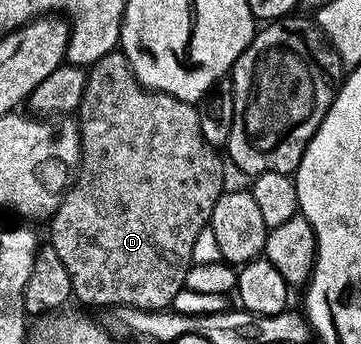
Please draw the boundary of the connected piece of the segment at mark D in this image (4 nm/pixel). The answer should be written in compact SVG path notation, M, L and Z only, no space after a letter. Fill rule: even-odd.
M117 52L104 55L89 70L88 87L84 91L84 103L80 110L80 128L82 130L82 165L78 175L72 182L71 199L63 200L56 215L49 222L49 244L56 249L68 275L72 278L74 297L76 301L88 307L116 307L116 309L132 308L146 312L165 312L173 308L179 293L186 289L187 277L194 266L196 239L200 239L200 231L210 228L212 211L216 211L216 203L220 203L223 193L227 192L226 165L223 154L212 148L204 131L200 127L200 112L193 104L182 102L167 93L153 93L146 89L136 79L128 59Z

